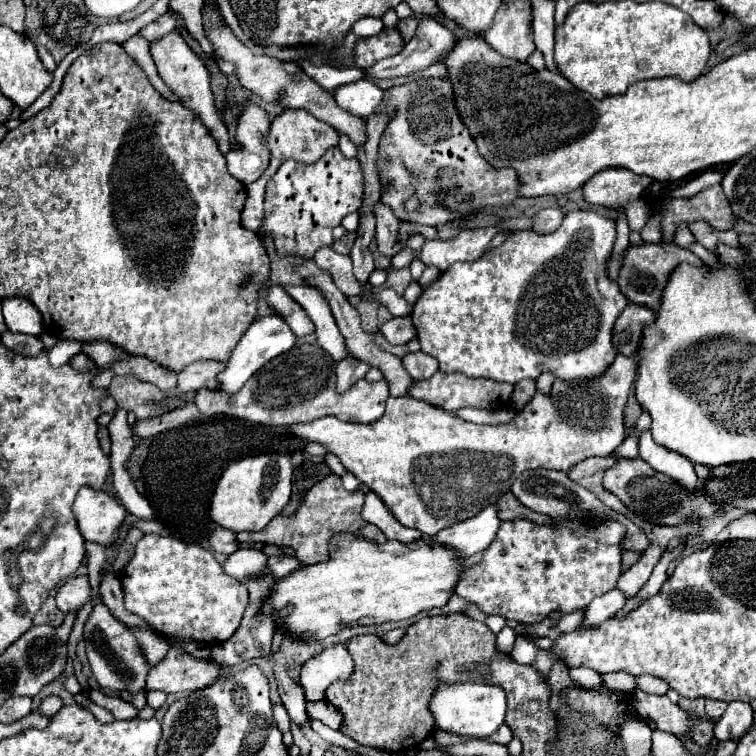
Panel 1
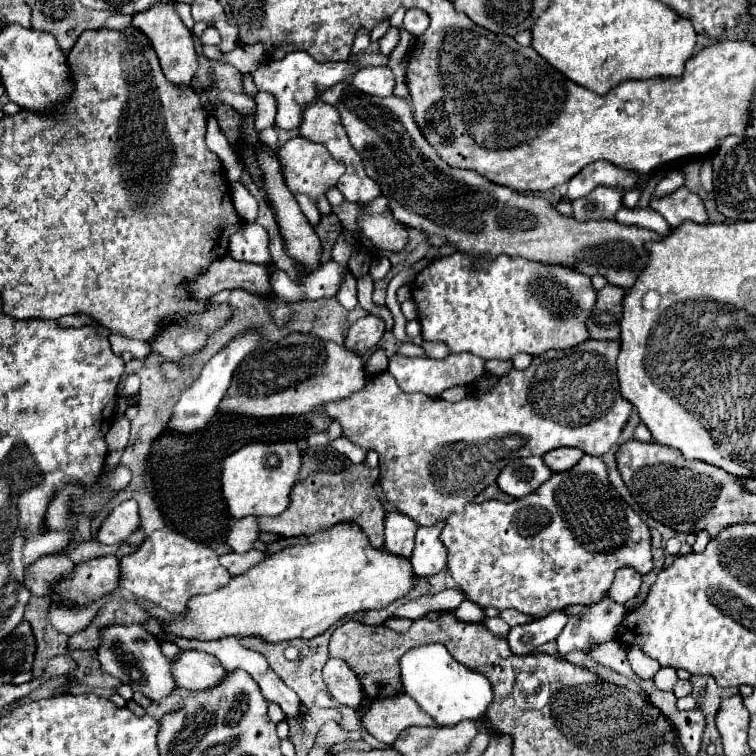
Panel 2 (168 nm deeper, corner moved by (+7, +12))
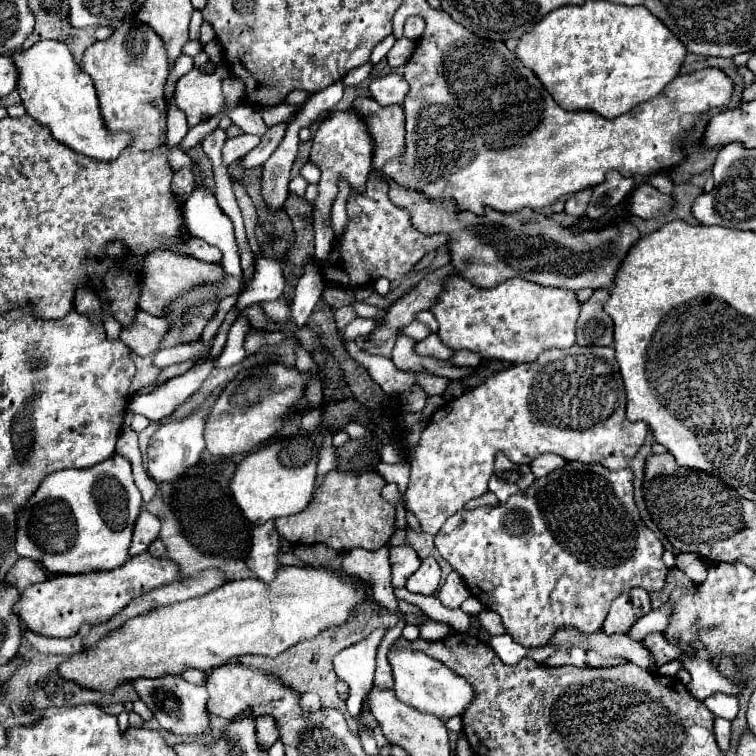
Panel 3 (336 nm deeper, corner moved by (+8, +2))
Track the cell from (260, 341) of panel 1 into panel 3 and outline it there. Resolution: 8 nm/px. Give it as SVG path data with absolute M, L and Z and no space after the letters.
M193 410L181 422L167 422L155 432L155 436L151 438L149 448L147 448L147 454L149 454L147 474L149 474L151 480L155 480L155 482L175 482L191 466L195 466L199 462L201 452L203 452L203 426L205 426L207 414L209 414L209 410Z

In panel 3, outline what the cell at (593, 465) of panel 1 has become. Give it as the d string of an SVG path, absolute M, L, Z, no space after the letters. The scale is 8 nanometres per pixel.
M541 454L541 456L537 456L537 458L529 464L529 468L531 468L531 472L533 472L535 478L545 476L545 474L549 474L551 470L557 470L559 466L565 466L565 460L563 460L561 456L555 456L555 454Z

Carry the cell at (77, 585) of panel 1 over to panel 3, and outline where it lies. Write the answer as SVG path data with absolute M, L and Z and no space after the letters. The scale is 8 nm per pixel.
M19 558L5 576L5 582L9 586L15 586L19 592L43 580L47 580L45 570L35 560L27 560L27 558Z

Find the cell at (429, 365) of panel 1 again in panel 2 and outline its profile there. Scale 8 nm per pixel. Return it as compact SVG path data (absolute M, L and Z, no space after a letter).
M422 342L422 348L424 348L428 358L444 358L444 356L448 356L448 348L444 348L444 344L440 344L440 342Z

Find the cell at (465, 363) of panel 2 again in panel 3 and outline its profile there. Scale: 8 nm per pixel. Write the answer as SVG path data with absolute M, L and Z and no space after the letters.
M417 374L417 380L419 380L419 386L429 394L429 396L435 396L435 394L443 394L443 390L447 388L449 380L445 378L431 378L427 374Z

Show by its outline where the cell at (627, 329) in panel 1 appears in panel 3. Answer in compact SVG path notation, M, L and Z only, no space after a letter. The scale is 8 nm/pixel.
M599 288L593 296L581 304L577 320L577 344L579 346L611 346L613 344L613 320L603 310L609 290Z

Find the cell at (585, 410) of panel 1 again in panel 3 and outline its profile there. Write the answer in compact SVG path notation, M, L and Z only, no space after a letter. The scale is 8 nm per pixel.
M575 344L567 350L553 348L553 350L543 352L531 364L515 364L507 370L499 370L499 372L491 374L481 386L465 391L457 399L448 402L433 414L431 422L423 430L423 436L421 436L421 442L419 442L417 450L413 452L413 460L411 460L413 470L411 470L411 482L409 482L409 488L407 488L407 506L419 518L423 532L437 534L441 530L441 526L445 524L445 520L449 516L453 516L457 510L461 510L465 506L465 502L469 502L471 498L477 498L477 496L487 492L487 478L491 478L491 470L493 470L497 452L505 452L509 456L509 460L515 462L515 464L531 464L537 458L537 454L553 452L553 454L559 454L559 456L563 456L565 460L571 460L571 462L573 460L599 462L601 466L605 466L609 470L621 470L621 468L627 468L629 462L633 460L633 456L639 452L647 432L649 432L649 426L645 422L629 422L627 416L625 416L625 388L623 388L623 380L621 380L619 366L617 366L617 360L615 360L615 352L613 352L611 346L587 346L587 348L583 348L583 346Z

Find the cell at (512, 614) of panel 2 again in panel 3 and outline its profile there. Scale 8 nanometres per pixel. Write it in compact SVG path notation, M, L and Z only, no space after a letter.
M483 608L483 610L477 614L477 618L479 618L479 624L481 624L481 628L483 628L485 632L489 632L491 636L505 634L499 614L495 614L493 610L487 610L487 608Z

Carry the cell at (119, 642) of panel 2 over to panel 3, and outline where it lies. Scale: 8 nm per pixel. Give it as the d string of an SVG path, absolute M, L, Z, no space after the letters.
M141 678L141 680L135 680L133 686L141 696L141 700L153 710L163 730L171 734L181 734L181 736L203 736L211 730L205 686L193 686L183 678L155 678L155 680Z

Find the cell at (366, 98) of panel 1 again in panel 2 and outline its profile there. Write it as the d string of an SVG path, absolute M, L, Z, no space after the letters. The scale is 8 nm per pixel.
M368 66L354 74L352 86L370 96L390 96L394 88L394 76L386 66Z

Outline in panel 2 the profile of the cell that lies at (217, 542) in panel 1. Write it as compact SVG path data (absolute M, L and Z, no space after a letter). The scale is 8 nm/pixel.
M246 516L240 520L230 520L228 532L226 532L226 544L234 552L248 552L252 544L258 538L258 528L256 528L256 518Z

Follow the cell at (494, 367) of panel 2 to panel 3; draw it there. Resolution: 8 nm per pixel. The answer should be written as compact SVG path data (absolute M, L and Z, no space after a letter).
M405 334L397 336L391 360L399 370L425 372L431 376L443 376L443 378L453 378L453 380L465 378L475 372L475 368L459 368L453 362L435 360L431 356L419 356L419 354L415 354L415 344L417 342Z

